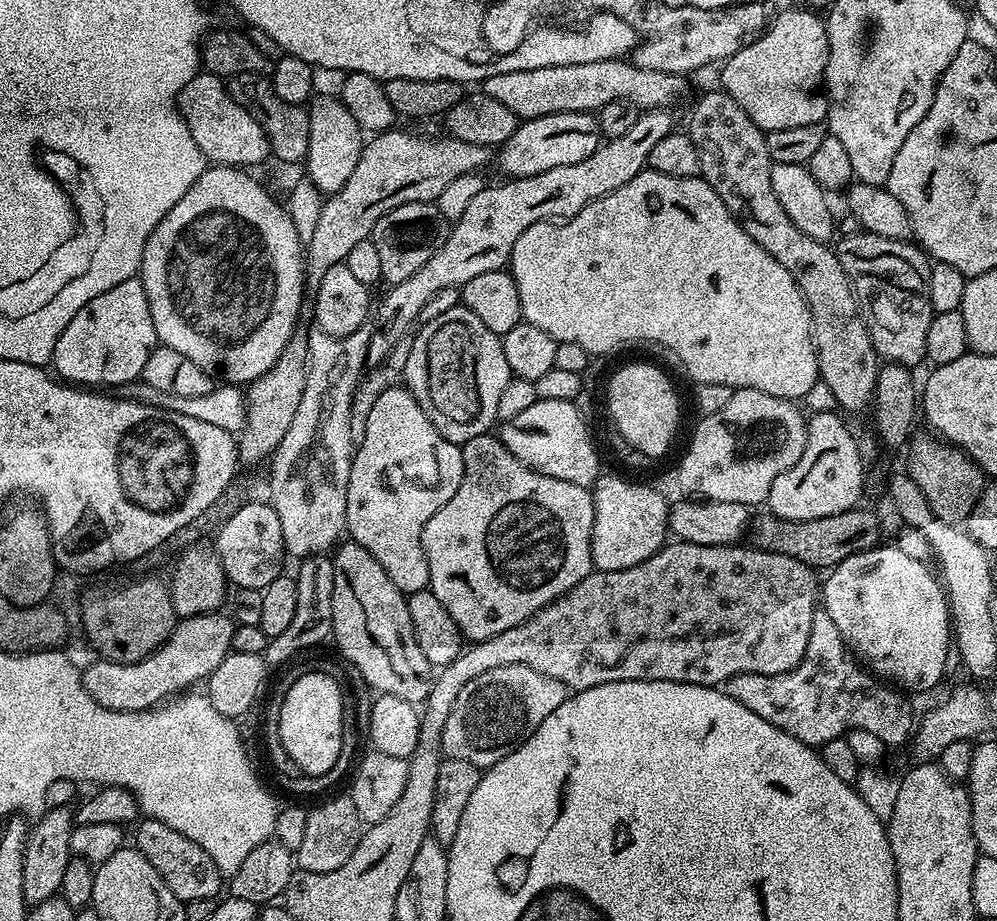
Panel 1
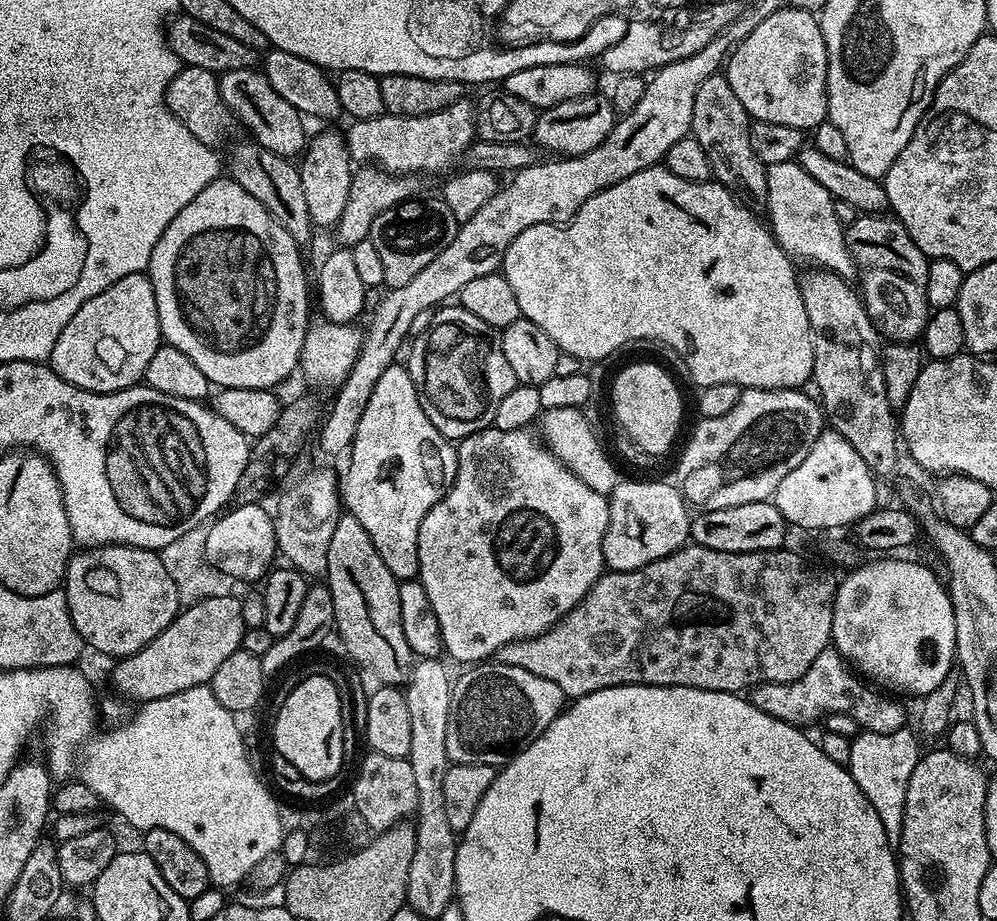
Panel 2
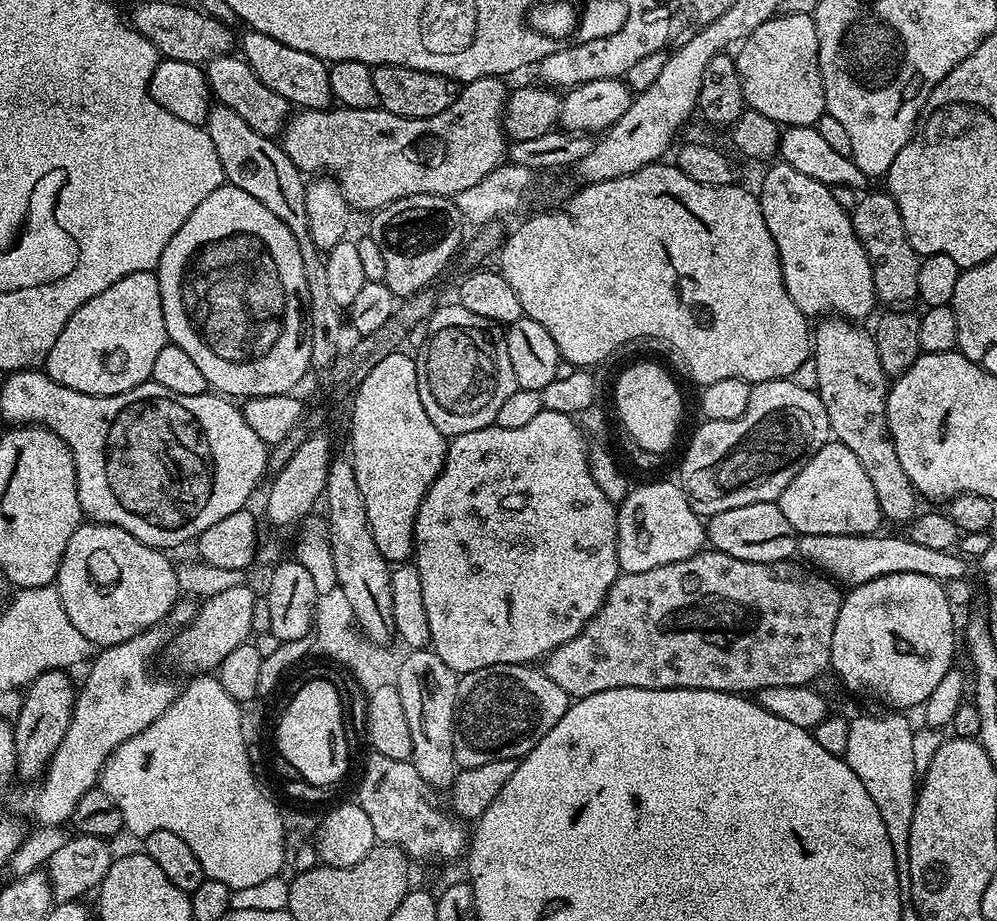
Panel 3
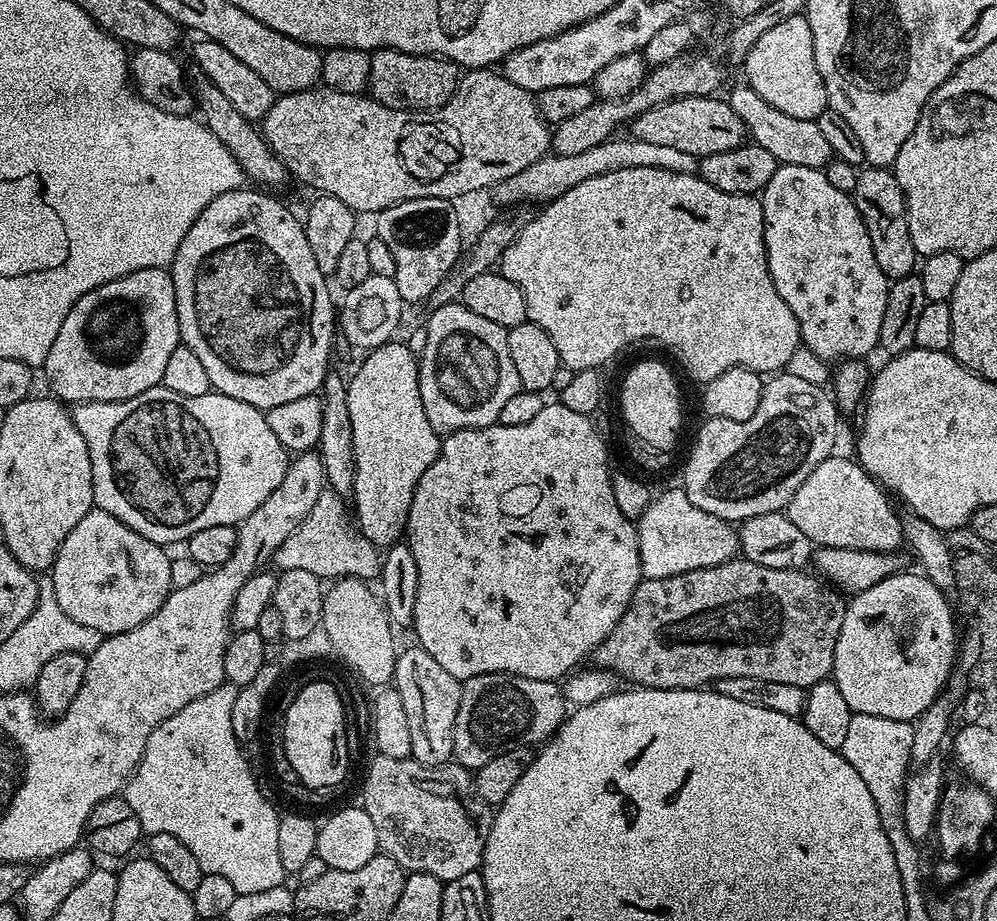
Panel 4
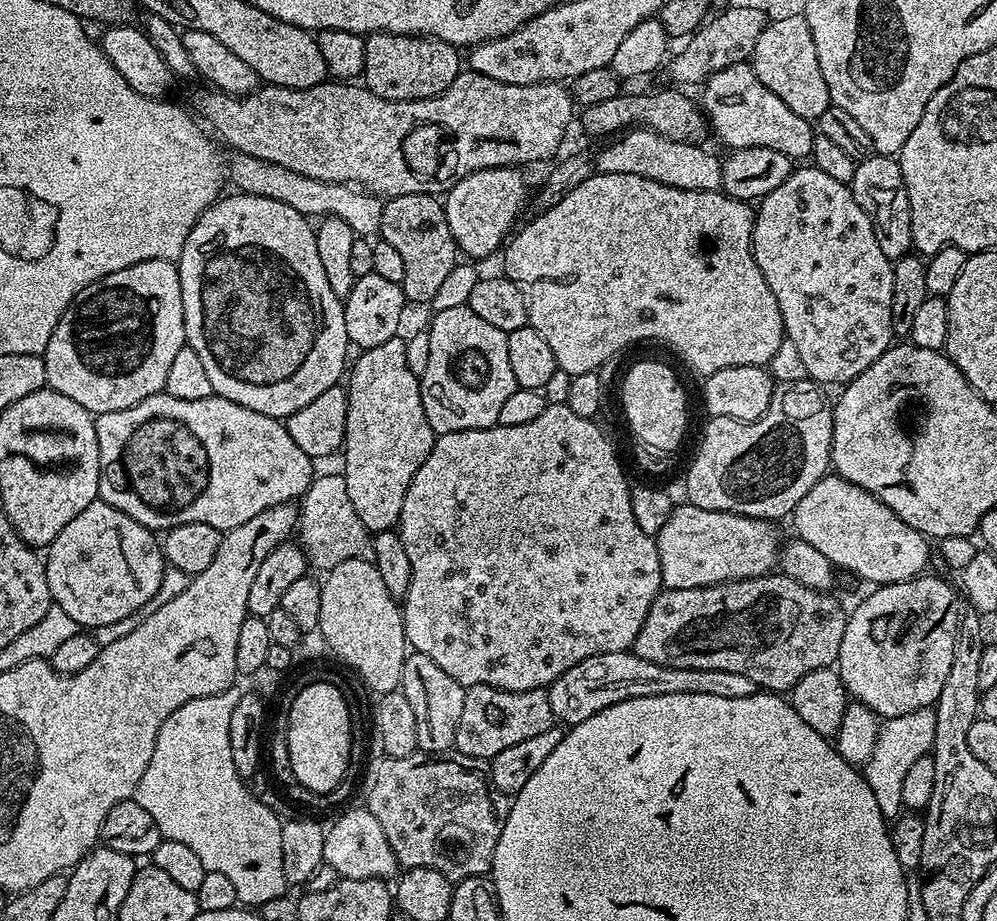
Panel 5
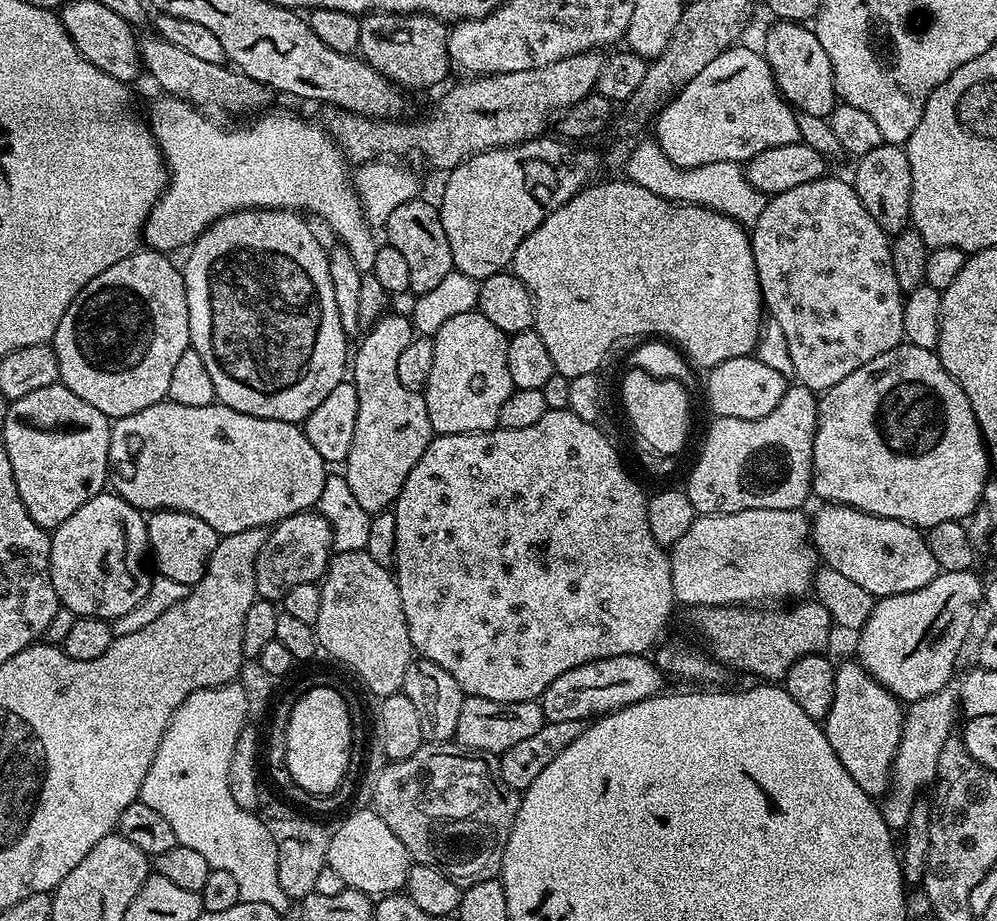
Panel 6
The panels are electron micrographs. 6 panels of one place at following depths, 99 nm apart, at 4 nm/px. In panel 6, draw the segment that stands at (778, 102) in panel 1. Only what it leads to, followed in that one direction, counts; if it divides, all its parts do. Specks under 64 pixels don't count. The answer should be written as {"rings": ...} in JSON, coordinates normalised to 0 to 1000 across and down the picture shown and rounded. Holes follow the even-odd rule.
{"rings":[[[778,22],[768,37],[765,59],[770,66],[774,85],[782,103],[794,114],[798,122],[807,122],[829,128],[841,112],[837,93],[837,76],[824,46],[820,46],[817,34],[809,25],[796,22]]]}

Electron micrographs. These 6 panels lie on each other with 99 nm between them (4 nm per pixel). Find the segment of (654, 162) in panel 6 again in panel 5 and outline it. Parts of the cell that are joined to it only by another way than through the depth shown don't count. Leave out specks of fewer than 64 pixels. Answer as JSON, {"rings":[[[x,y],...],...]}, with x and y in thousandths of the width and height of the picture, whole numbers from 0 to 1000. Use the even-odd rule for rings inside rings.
{"rings":[[[635,139],[619,147],[598,167],[598,186],[612,189],[640,189],[640,193],[652,193],[664,198],[664,202],[676,202],[684,206],[717,208],[724,198],[724,174],[720,168],[702,161],[701,155],[673,152],[651,139]]]}

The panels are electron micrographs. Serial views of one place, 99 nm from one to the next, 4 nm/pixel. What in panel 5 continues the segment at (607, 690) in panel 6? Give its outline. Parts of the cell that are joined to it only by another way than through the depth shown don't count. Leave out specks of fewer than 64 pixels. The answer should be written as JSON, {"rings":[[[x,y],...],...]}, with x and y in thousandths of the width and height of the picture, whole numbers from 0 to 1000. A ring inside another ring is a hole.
{"rings":[[[633,706],[605,708],[584,714],[580,723],[572,723],[568,732],[561,734],[548,748],[555,779],[566,788],[588,784],[588,780],[600,775],[600,771],[608,771],[608,767],[616,767],[632,758],[652,758],[660,754],[716,754],[716,758],[748,758],[759,749],[759,743],[745,732],[732,732],[732,727],[660,723],[660,719],[648,719],[648,714],[640,714]]]}

